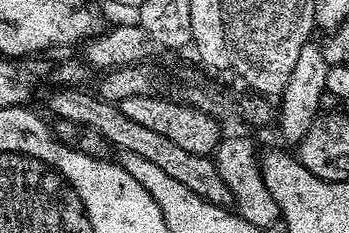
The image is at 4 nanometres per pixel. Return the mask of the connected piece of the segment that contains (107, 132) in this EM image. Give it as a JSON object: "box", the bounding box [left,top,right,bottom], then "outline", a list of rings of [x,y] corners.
{"box":[44,86,234,208],"outline":[[[67,86],[52,88],[48,92],[44,101],[48,105],[49,111],[55,118],[74,121],[80,125],[86,125],[100,132],[100,135],[117,150],[137,153],[140,157],[147,158],[152,165],[157,165],[168,177],[175,178],[176,181],[192,190],[197,196],[204,197],[209,203],[220,207],[229,208],[233,206],[234,199],[230,189],[225,185],[224,180],[218,174],[216,162],[206,155],[190,153],[186,149],[181,149],[180,145],[175,145],[168,137],[161,136],[160,133],[153,132],[152,129],[145,128],[129,121],[124,115],[119,104],[106,102],[95,94],[82,92],[82,89]]]}

